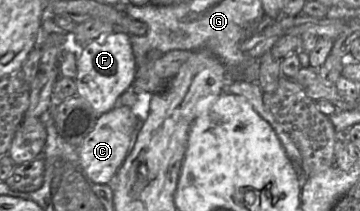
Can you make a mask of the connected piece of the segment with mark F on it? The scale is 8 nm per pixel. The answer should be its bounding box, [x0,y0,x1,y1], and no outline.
[75,33,137,116]

